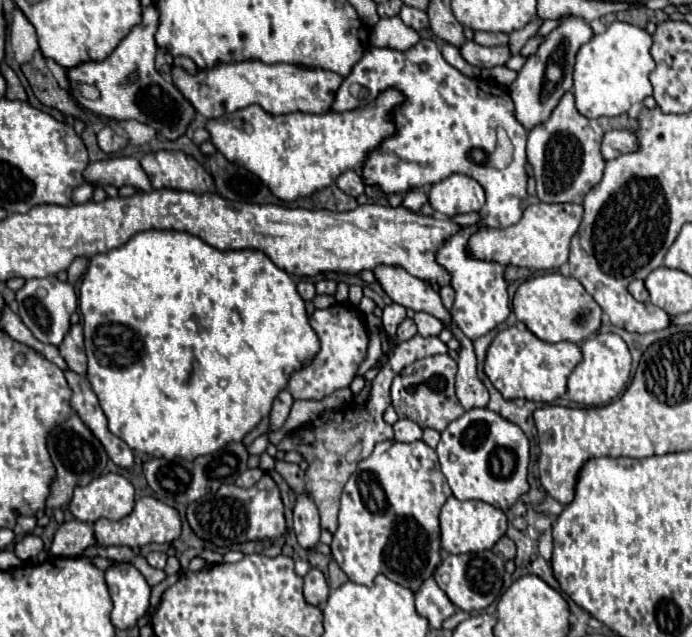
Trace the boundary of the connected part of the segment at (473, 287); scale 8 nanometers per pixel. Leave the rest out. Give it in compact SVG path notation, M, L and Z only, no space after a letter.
M468 226L462 232L458 232L456 236L452 236L440 250L438 250L438 262L450 272L452 276L452 286L456 290L456 300L452 306L452 318L458 324L458 328L470 338L476 340L484 334L488 334L490 330L494 330L498 324L502 324L508 314L508 282L504 280L504 266L496 264L496 262L482 262L482 260L472 260L468 258L466 252L466 242L470 238L470 234L476 230L478 226Z

